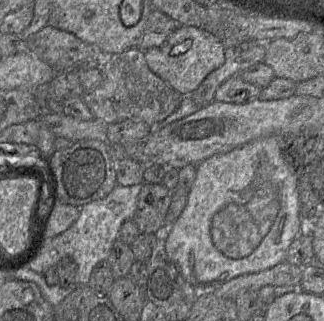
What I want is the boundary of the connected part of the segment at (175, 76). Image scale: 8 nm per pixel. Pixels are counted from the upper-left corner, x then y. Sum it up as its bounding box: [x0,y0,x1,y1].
[145,26,225,96]

